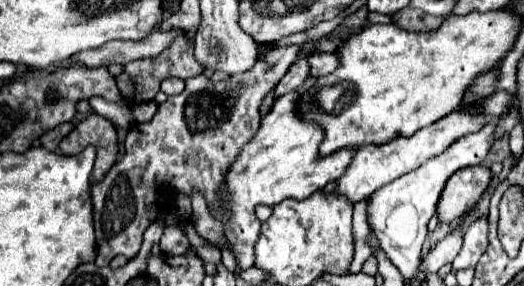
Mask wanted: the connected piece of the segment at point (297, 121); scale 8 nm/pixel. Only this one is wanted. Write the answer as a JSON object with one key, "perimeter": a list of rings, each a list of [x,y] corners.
{"perimeter":[[[289,92],[289,94],[283,94],[277,104],[271,108],[271,114],[267,114],[267,118],[261,120],[261,128],[259,132],[255,134],[255,138],[241,150],[237,162],[231,166],[231,170],[227,172],[227,178],[225,178],[225,184],[227,184],[227,190],[229,190],[229,198],[231,198],[231,206],[233,206],[233,214],[231,214],[231,226],[225,228],[227,232],[227,238],[229,238],[229,244],[231,244],[231,250],[235,252],[235,258],[237,258],[237,264],[241,270],[247,270],[255,264],[255,244],[257,244],[257,216],[255,216],[255,206],[257,204],[267,204],[267,206],[273,206],[273,204],[279,204],[281,200],[285,198],[295,198],[295,200],[303,200],[303,198],[309,198],[315,190],[321,190],[325,188],[329,182],[337,180],[351,164],[351,160],[355,158],[357,154],[357,148],[343,148],[343,150],[337,150],[333,154],[327,154],[327,156],[321,156],[319,154],[319,146],[323,142],[323,134],[325,130],[321,128],[321,124],[317,122],[309,122],[309,120],[303,120],[299,114],[297,114],[297,102],[299,102],[299,94],[297,92]]]}

